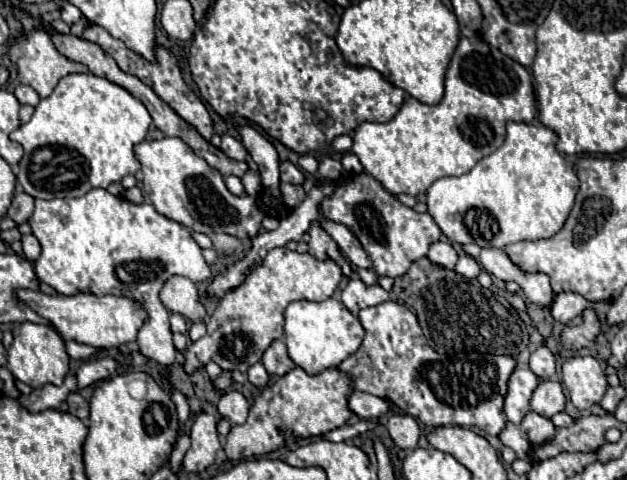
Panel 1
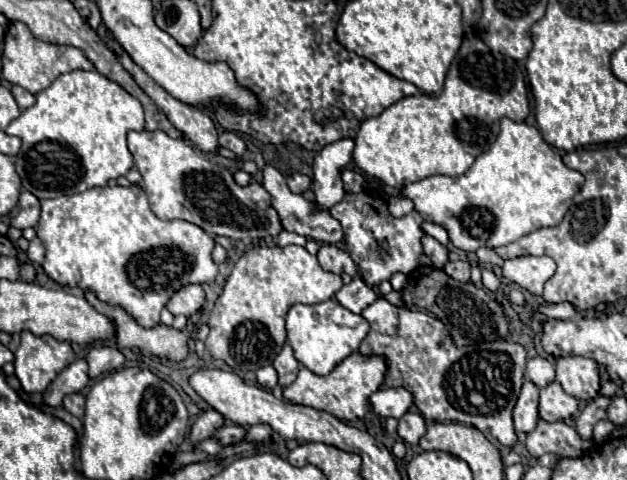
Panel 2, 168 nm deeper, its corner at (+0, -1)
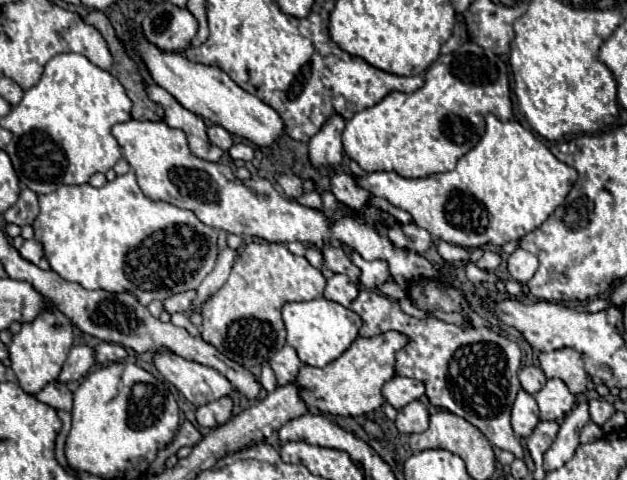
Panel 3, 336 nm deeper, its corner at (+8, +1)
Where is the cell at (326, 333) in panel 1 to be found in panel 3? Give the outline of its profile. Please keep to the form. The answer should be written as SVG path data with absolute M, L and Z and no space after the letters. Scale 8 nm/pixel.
M324 297L306 303L286 303L282 307L282 319L286 325L286 343L296 349L302 363L312 367L326 367L330 361L338 359L350 343L358 337L362 319L352 311Z

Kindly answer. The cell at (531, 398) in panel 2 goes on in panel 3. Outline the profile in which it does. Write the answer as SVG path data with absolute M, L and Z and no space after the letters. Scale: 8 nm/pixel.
M520 389L518 397L512 405L512 429L514 429L516 437L526 439L538 421L540 421L538 405L536 405L534 397L530 393L526 393L524 389Z

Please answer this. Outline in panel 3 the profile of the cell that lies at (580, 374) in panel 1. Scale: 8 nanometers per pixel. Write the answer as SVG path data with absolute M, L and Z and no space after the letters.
M558 349L550 353L540 353L540 367L544 369L546 377L558 377L566 383L570 393L580 395L586 391L588 385L588 373L584 369L584 361L580 353L574 349Z

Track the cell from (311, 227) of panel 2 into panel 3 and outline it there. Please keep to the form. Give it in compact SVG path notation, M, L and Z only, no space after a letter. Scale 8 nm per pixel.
M312 191L312 193L306 193L306 195L300 195L300 197L298 197L298 199L294 199L294 201L296 201L296 203L300 203L300 205L304 205L304 207L316 209L316 211L320 211L320 209L322 209L318 191Z

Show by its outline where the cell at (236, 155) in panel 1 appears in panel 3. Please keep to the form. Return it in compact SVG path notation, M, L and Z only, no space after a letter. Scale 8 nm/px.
M210 125L210 127L208 127L208 137L210 137L210 141L212 141L214 145L218 145L222 151L228 151L228 149L234 145L230 133L228 133L224 127L220 127L220 125Z

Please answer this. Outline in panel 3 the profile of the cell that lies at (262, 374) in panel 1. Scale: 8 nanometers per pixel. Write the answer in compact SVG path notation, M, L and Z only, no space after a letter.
M264 365L262 367L262 373L260 373L260 385L268 391L268 393L272 393L274 389L276 389L276 377L274 377L274 373L272 373L272 369L268 367L268 365Z

